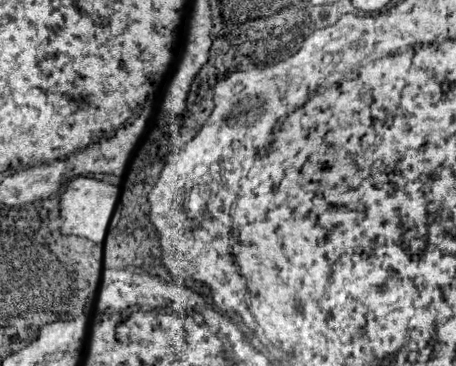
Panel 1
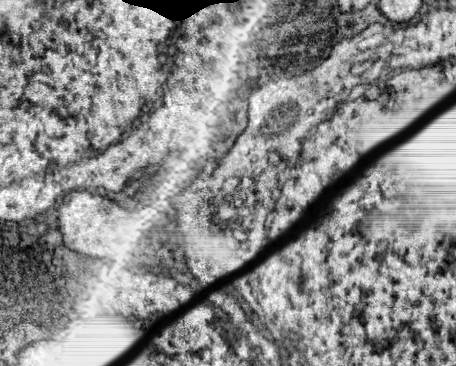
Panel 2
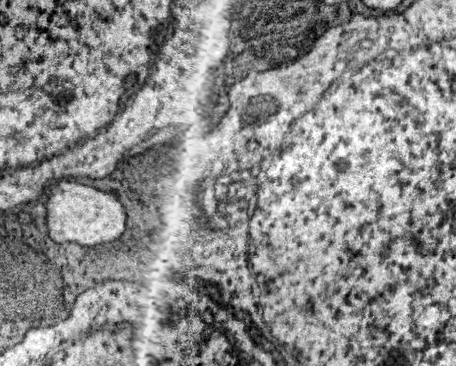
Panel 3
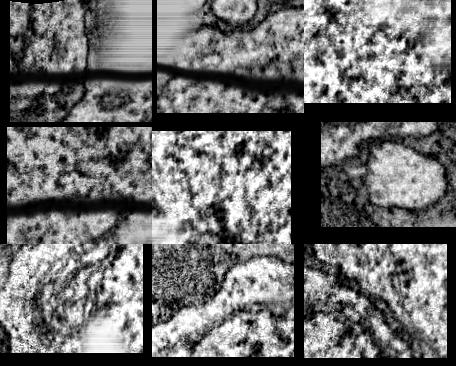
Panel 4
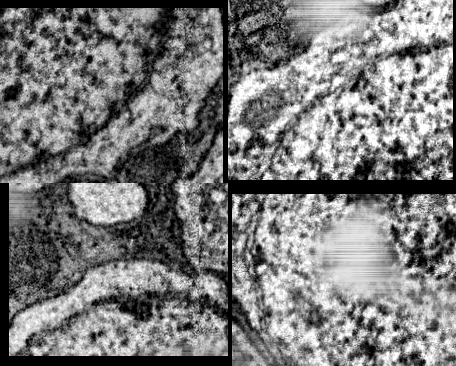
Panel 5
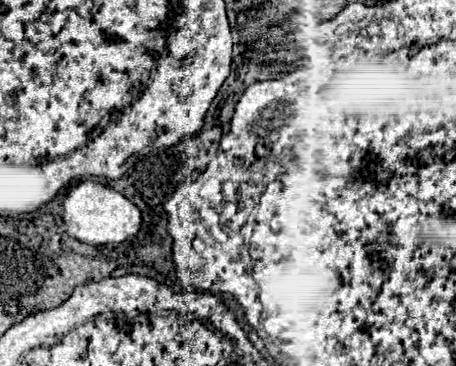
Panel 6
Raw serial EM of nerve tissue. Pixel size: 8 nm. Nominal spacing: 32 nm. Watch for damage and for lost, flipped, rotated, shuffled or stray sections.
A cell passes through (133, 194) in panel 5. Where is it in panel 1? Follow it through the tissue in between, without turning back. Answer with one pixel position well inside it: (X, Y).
(94, 210)

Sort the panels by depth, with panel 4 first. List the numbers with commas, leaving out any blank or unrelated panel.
4, 3, 1, 2, 5, 6

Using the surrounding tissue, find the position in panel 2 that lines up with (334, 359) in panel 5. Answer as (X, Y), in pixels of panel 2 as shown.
(327, 328)

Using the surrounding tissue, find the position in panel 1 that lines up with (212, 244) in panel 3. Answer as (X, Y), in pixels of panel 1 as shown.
(198, 246)

